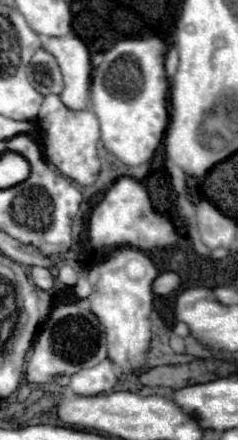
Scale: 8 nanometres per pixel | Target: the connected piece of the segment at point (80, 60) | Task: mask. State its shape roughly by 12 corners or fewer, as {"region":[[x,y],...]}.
{"region":[[45,37],[63,73],[61,101],[89,109],[91,59],[79,37]]}

